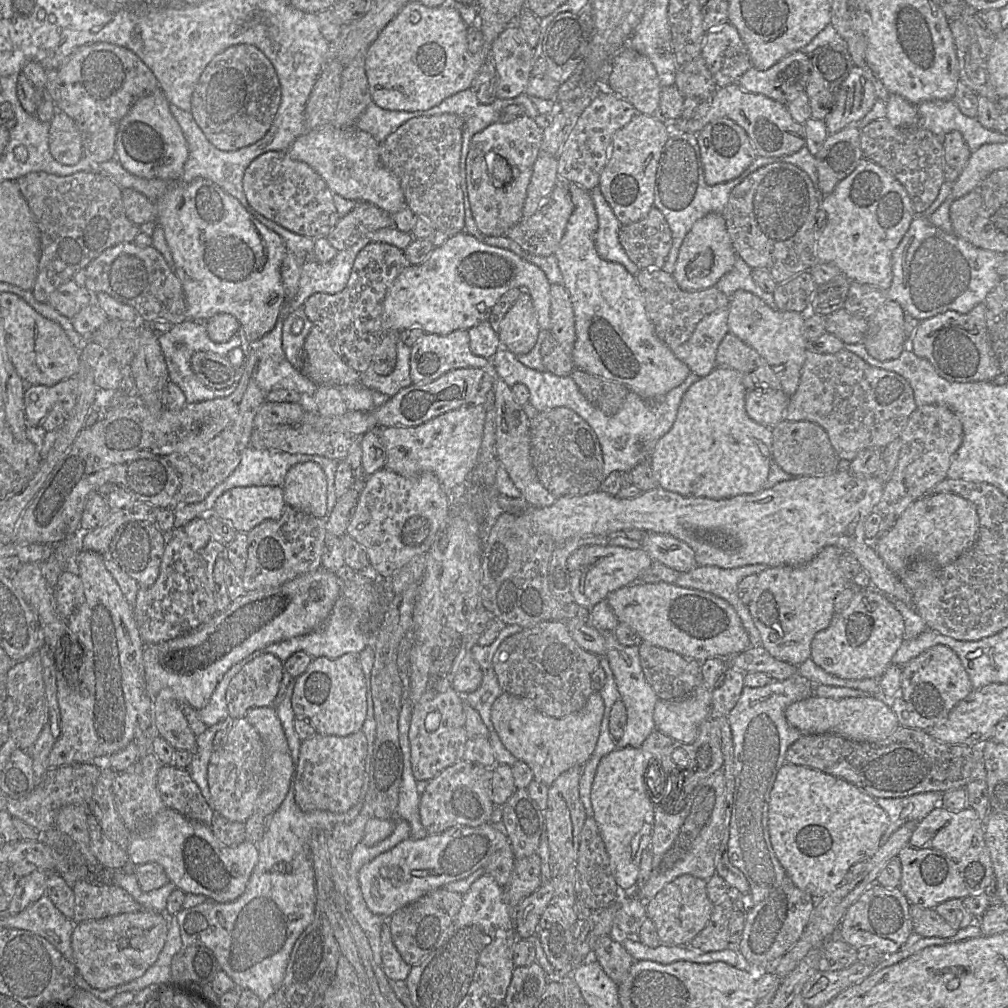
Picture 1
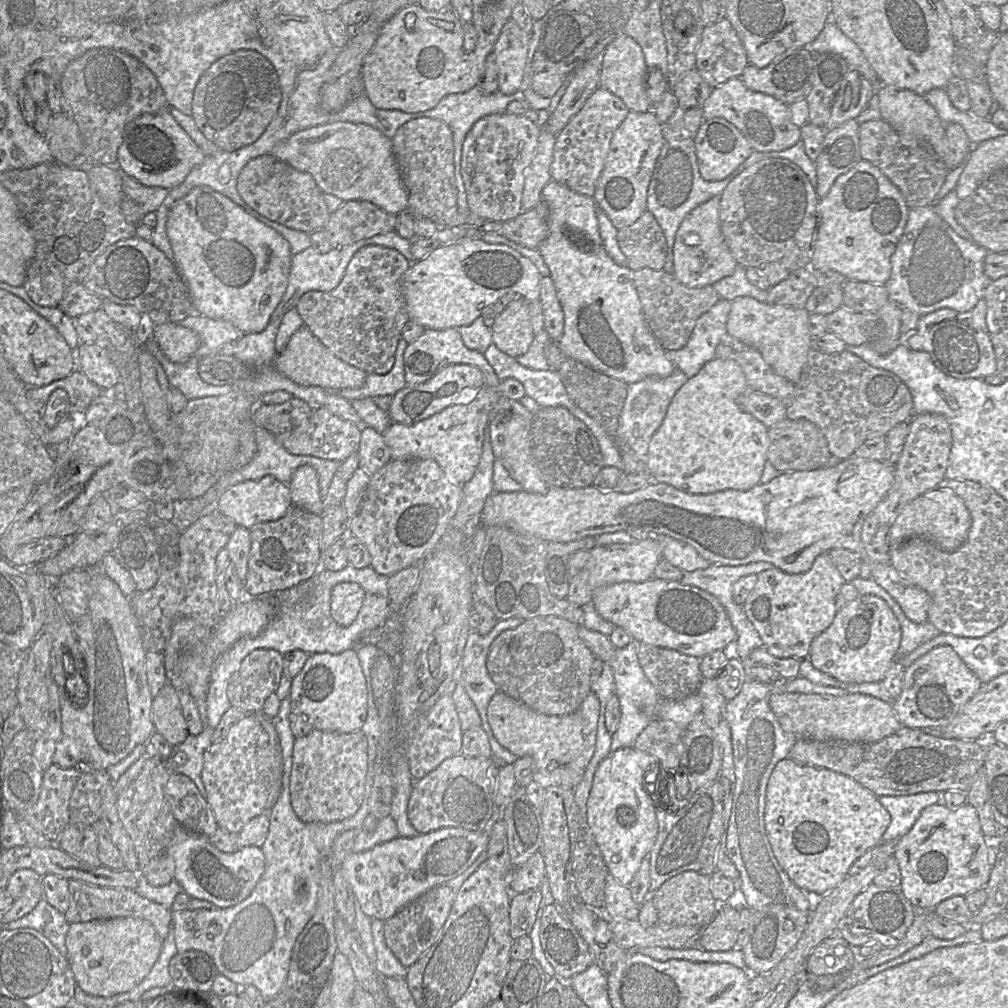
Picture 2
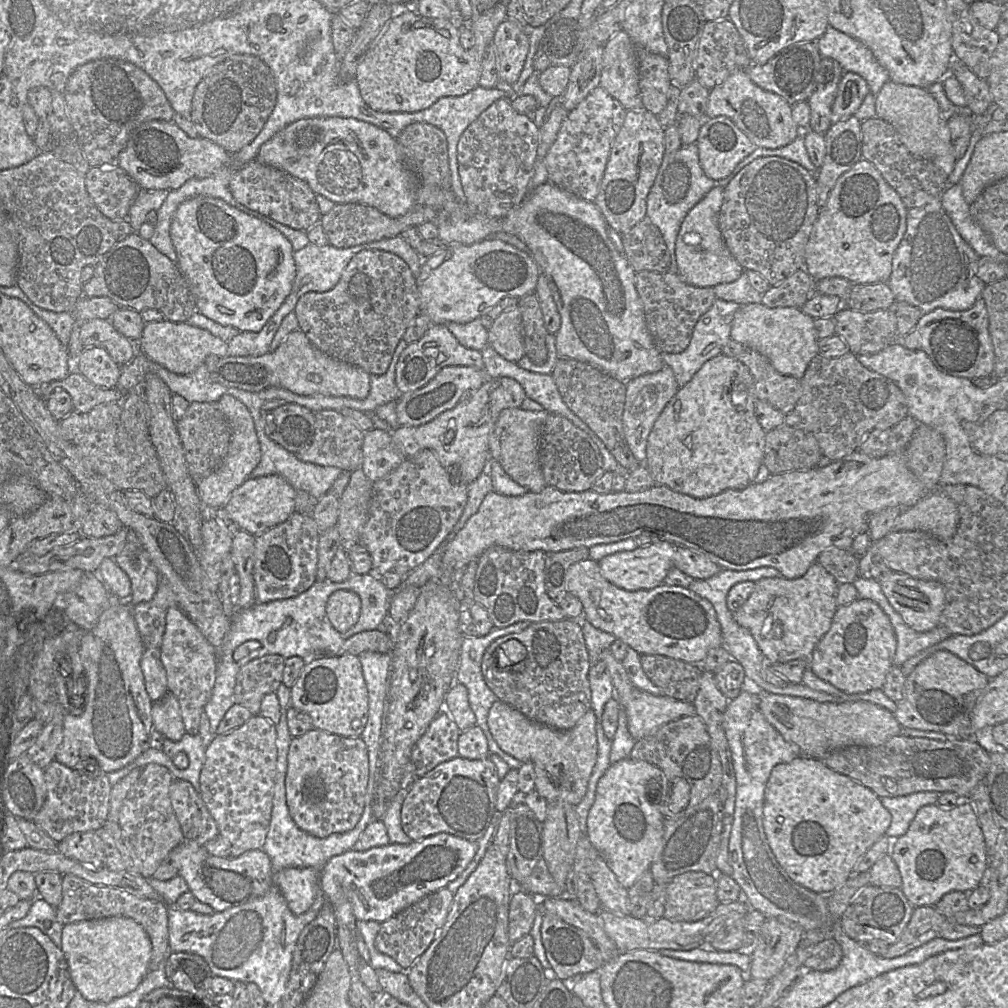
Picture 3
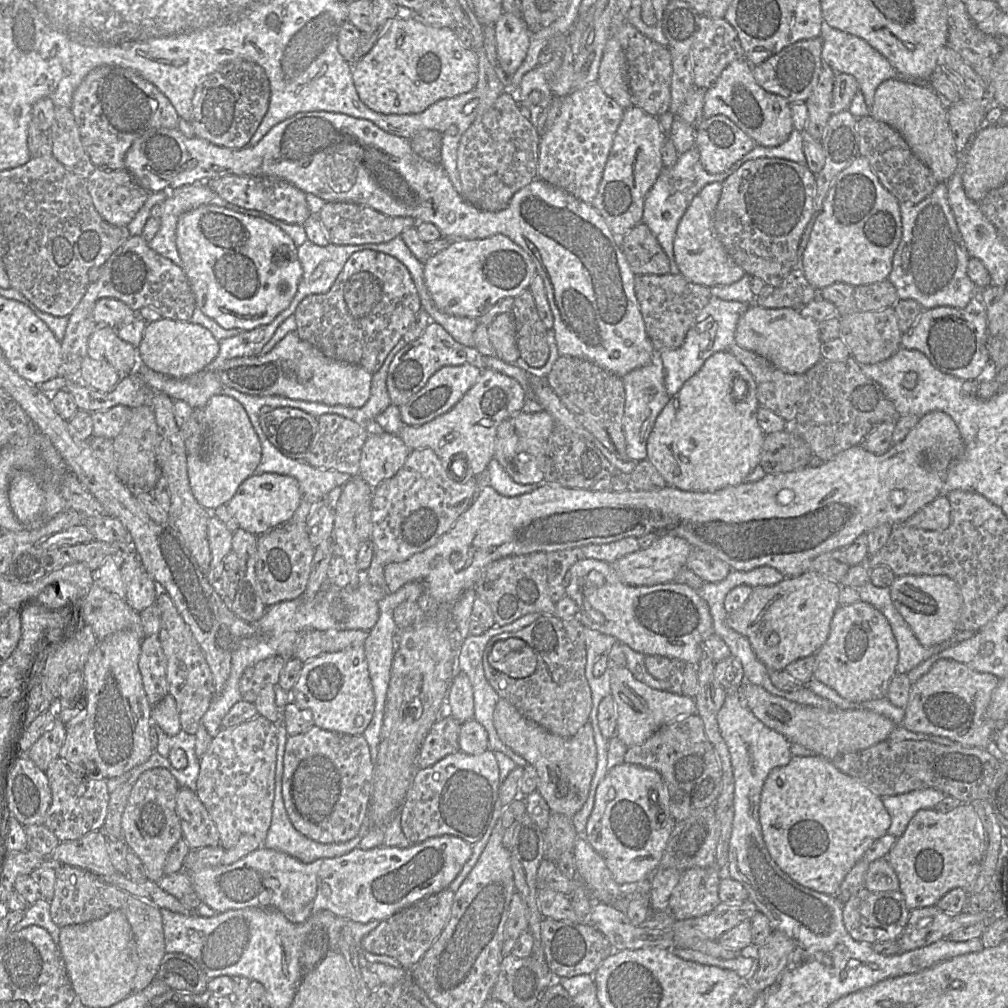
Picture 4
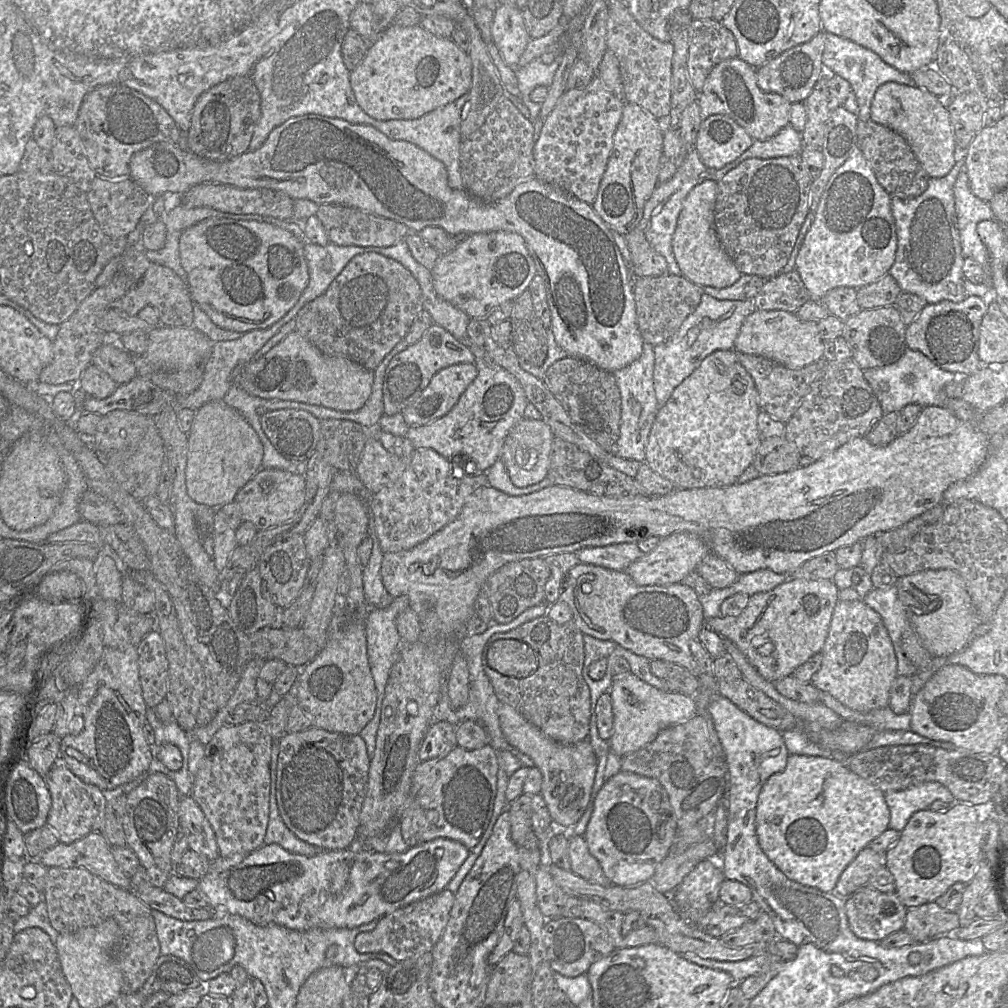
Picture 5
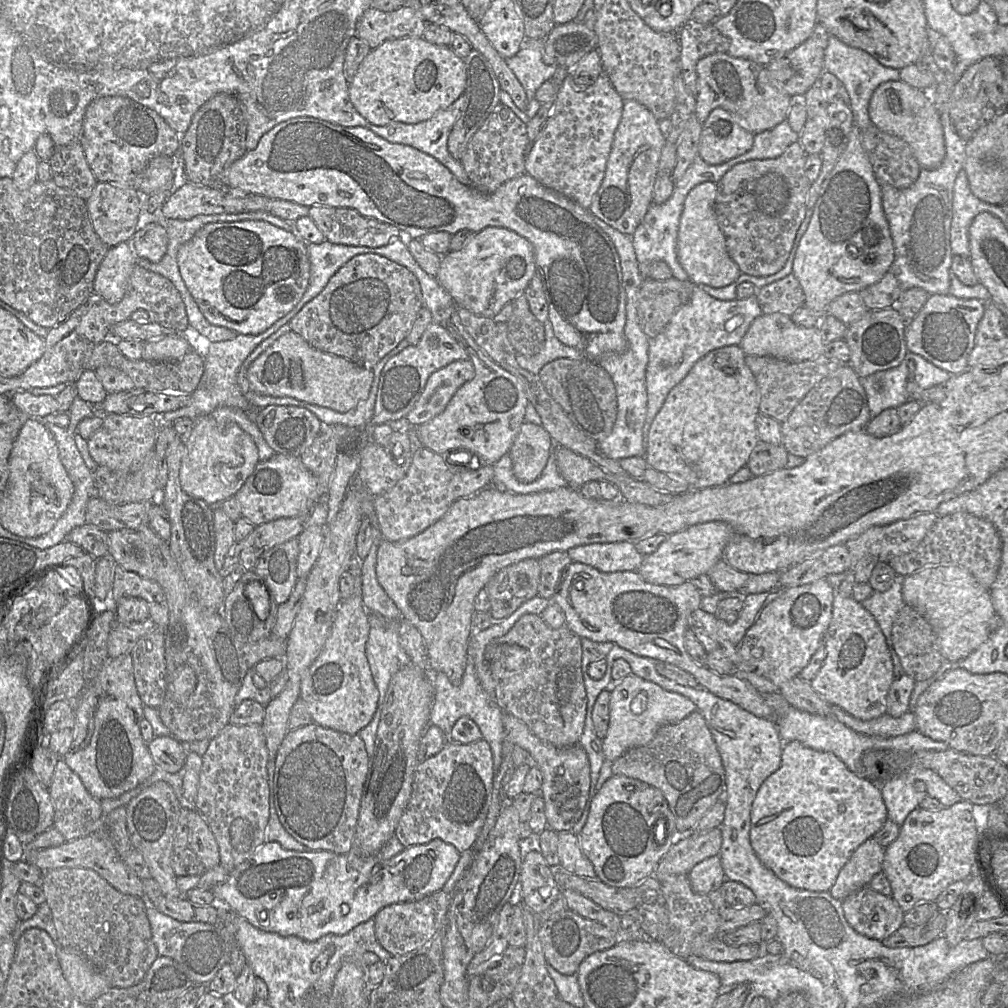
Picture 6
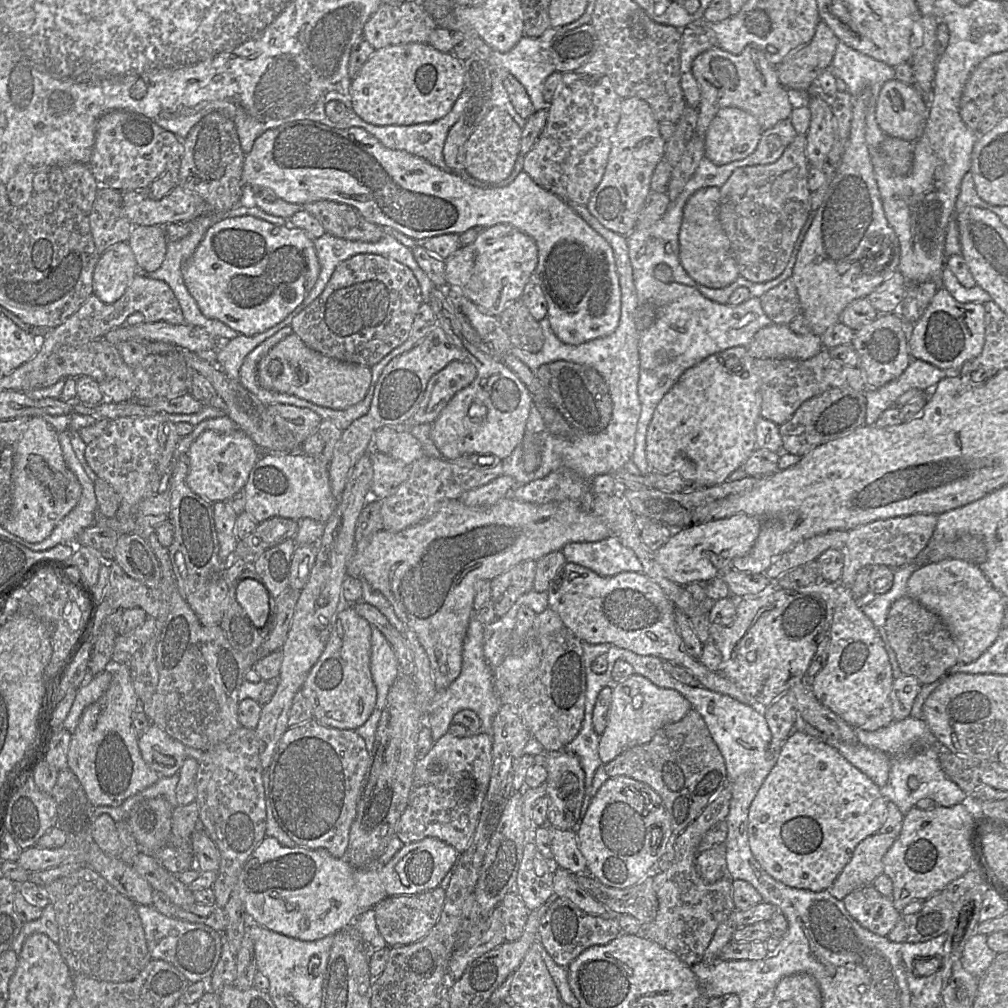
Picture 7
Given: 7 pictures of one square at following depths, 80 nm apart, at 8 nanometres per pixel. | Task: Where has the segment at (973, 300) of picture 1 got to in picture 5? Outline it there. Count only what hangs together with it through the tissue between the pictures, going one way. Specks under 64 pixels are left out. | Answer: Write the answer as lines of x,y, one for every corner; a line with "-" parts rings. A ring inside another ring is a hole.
956,146
955,164
950,172
941,178
929,178
926,190
919,196
907,200
891,197
891,211
895,221
897,233
897,250
895,260
889,274
903,292
909,292
923,298
927,304
935,304
943,300
961,302
966,299
963,287
964,276
959,231
955,212
953,188
958,173
963,170
964,151

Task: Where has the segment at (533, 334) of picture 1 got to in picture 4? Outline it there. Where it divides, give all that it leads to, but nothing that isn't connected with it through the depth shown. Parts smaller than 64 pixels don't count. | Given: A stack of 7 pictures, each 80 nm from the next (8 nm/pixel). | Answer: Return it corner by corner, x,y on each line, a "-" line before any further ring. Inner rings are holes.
512,312
499,314
488,326
488,337
495,355
502,361
515,364
520,353
516,342
516,323

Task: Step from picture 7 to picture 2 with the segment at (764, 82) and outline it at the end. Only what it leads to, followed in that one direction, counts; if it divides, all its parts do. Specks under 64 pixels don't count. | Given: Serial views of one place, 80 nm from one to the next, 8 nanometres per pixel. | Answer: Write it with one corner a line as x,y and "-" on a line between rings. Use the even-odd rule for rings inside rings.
740,77
712,89
703,107
703,120
724,118
747,139
754,151
782,151
801,140
800,128
791,121
789,106
776,98
748,89

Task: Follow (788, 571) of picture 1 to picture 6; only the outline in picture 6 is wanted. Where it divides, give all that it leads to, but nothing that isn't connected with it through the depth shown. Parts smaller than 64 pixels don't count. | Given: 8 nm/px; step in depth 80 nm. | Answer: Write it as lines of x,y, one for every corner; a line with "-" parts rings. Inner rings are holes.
826,578
801,586
778,585
767,592
742,597
742,609
732,624
699,608
691,613
690,626
701,626
733,663
735,674
759,693
777,693
785,682
799,676
824,643
835,592

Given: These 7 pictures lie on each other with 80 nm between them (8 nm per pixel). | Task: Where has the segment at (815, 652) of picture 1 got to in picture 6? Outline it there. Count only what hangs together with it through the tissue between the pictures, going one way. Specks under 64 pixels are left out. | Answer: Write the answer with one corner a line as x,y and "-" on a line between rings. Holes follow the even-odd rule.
835,592
832,604
832,619
824,636
826,658
816,676
811,680
812,688
830,705
843,709
851,716
869,721
887,713
887,695
895,679
893,662
877,621
861,603

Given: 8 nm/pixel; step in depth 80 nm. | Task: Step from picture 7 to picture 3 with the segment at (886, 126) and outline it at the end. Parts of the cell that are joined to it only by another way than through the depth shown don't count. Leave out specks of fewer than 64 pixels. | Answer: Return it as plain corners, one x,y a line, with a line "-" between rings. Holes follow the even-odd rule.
889,80
876,95
875,111
876,117
894,127
901,142
913,156
930,160
947,177
952,173
957,160
951,144
948,120
926,88

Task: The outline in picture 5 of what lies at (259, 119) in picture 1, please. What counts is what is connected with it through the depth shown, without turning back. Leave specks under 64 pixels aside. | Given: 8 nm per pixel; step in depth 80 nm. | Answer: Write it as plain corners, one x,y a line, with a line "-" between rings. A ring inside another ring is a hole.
247,77
228,78
212,86
200,95
193,108
187,149
212,161
225,161
247,152
261,116
260,102
255,84

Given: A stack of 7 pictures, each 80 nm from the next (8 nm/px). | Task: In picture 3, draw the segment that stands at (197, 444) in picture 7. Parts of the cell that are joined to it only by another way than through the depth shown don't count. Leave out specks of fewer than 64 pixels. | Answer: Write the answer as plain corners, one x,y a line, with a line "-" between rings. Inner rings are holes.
228,394
223,395
217,403
229,423
231,440
226,456
219,467
196,483
200,501
203,506
210,510
224,507
231,493
249,478
249,475
261,459
261,448
254,422
245,405

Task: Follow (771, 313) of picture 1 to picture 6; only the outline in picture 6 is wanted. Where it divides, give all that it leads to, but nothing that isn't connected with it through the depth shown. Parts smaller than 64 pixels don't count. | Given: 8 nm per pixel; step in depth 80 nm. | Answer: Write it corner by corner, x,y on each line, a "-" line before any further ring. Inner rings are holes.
772,313
755,318
739,346
746,355
771,356
789,362
803,362
824,354
825,342
818,326
805,328
796,325
787,315

